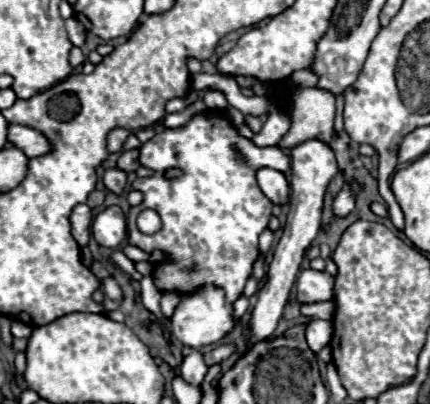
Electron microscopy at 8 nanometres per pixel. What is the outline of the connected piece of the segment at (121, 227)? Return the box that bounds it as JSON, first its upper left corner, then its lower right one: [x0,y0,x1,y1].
[92,207,126,247]

